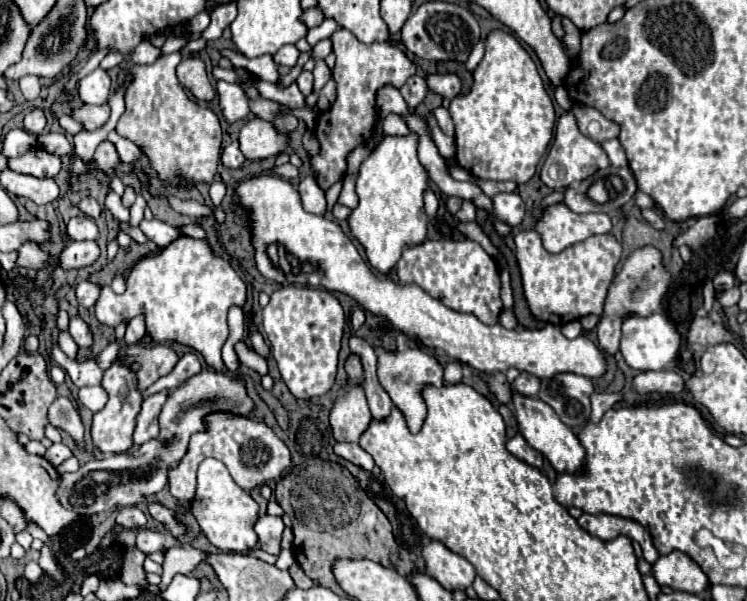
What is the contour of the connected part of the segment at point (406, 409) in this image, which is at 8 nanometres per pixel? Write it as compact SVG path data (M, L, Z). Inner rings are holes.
M411 346L411 348L397 350L397 352L381 352L377 374L379 374L381 386L387 390L393 404L403 412L409 432L419 432L423 426L423 420L427 416L423 388L427 388L427 386L441 388L443 386L443 366L433 356L423 352L421 348Z

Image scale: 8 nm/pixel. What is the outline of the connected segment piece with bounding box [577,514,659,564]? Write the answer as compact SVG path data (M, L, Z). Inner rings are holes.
M581 514L577 522L583 530L587 530L591 536L597 536L601 540L615 540L617 536L629 536L631 540L637 540L649 564L655 564L655 560L659 558L649 532L635 520L611 516L611 514Z

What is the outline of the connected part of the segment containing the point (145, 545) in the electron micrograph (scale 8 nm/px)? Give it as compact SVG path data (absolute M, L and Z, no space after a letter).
M139 530L137 532L137 548L143 552L143 554L151 554L151 552L159 552L159 550L165 550L165 540L159 532L153 532L153 530Z

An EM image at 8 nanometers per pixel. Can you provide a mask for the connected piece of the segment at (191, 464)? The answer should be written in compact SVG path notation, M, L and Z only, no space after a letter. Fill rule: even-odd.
M219 410L219 412L207 414L203 418L203 424L205 424L205 430L195 432L191 436L189 448L187 448L183 460L179 460L177 466L169 468L169 488L177 500L191 502L195 498L197 466L209 456L221 460L227 466L235 484L239 484L247 492L251 492L253 488L263 486L271 480L277 482L287 472L289 462L291 462L289 448L263 420L259 420L255 416L239 416L233 412Z

